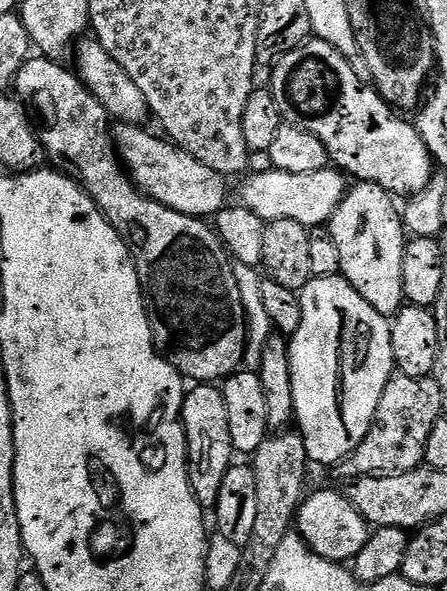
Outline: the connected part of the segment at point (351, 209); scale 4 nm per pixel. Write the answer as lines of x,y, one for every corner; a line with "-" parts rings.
357,182
354,187
327,223
339,248
340,277
348,280
375,312
392,316
405,302
403,256
407,229
399,210
397,214
394,195
382,190
376,182

